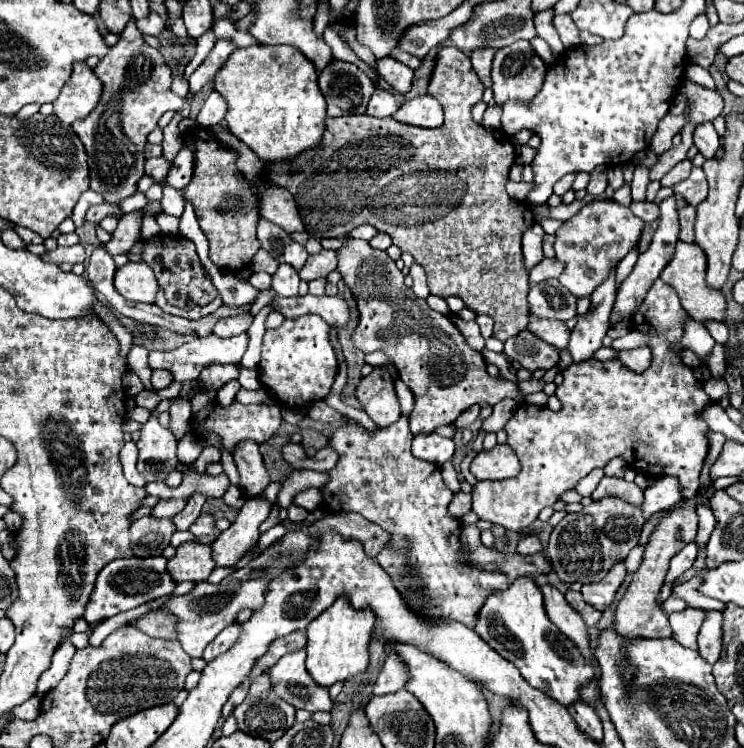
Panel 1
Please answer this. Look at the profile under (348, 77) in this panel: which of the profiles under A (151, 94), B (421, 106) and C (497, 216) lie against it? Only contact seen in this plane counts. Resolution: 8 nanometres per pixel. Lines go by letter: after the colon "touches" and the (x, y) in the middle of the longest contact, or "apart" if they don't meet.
A: apart
B: apart
C: touches (346, 114)

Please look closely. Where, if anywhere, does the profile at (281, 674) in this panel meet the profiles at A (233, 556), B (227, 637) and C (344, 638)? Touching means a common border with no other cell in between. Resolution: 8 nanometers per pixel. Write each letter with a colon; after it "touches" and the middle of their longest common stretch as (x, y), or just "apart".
A: apart
B: apart
C: touches (309, 673)

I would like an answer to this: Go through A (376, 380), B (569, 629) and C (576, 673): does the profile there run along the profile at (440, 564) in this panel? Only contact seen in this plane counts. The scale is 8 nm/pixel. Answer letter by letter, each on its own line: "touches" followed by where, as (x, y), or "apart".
A: touches (391, 423)
B: apart
C: touches (485, 601)

